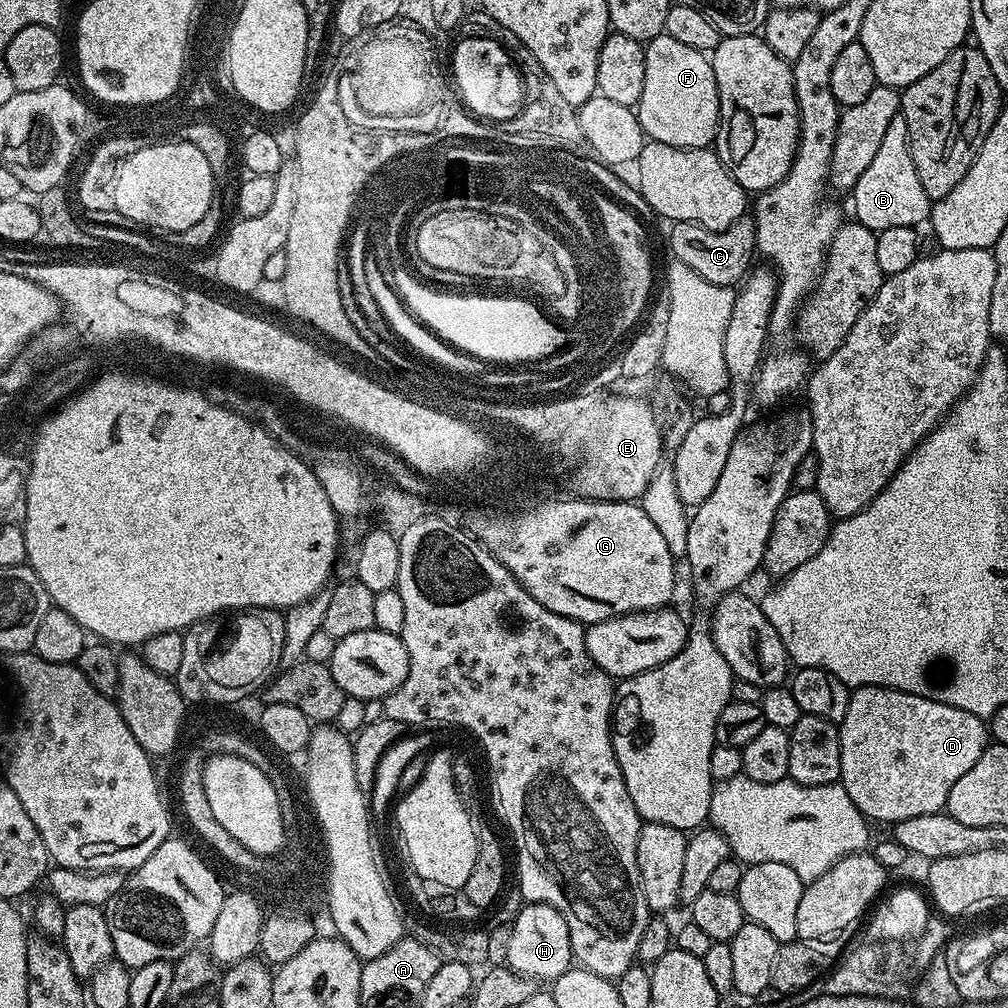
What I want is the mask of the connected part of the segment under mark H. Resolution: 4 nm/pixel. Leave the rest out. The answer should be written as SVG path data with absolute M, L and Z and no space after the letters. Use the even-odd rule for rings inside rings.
M549 904L523 905L524 909L511 921L512 933L508 950L507 967L519 976L526 976L533 982L551 982L573 967L574 957L570 946L570 930L566 918Z

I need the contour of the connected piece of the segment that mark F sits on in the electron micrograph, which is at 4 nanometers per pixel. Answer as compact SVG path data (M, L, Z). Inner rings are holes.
M663 34L647 41L644 57L646 82L642 82L638 115L645 137L666 146L709 147L720 127L720 99L711 59Z

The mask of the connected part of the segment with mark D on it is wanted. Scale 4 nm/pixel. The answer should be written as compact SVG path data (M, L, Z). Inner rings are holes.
M867 684L849 695L846 714L838 727L842 754L839 783L844 785L846 794L850 794L850 802L858 806L865 818L872 822L881 820L886 826L919 815L944 812L950 786L954 786L954 782L982 758L990 743L989 729L981 717L958 710L958 706L946 706L902 690L879 688L877 684Z

